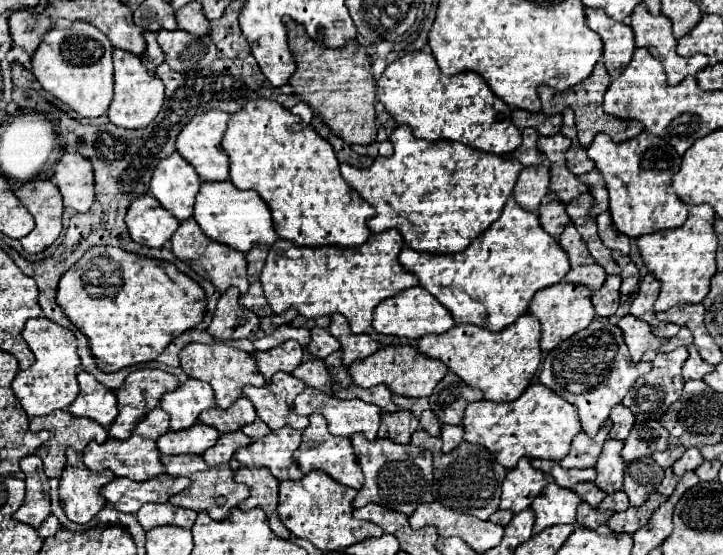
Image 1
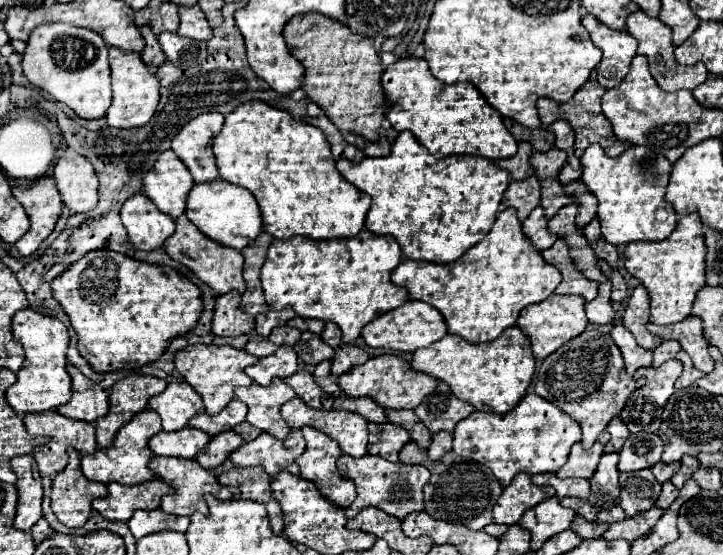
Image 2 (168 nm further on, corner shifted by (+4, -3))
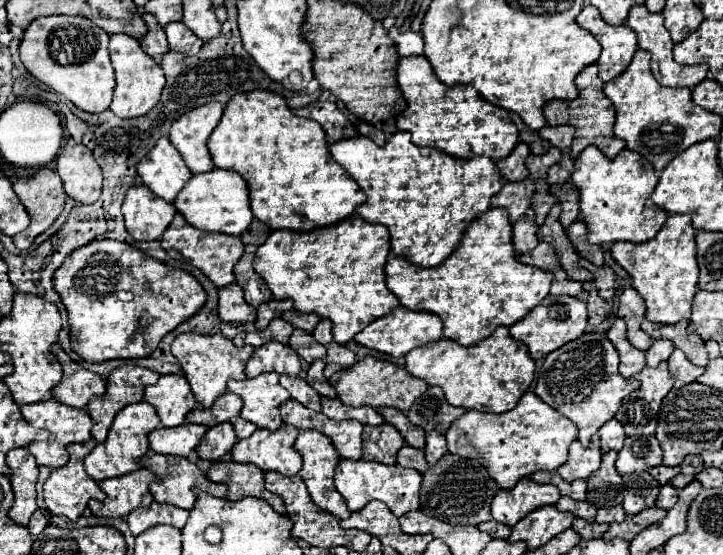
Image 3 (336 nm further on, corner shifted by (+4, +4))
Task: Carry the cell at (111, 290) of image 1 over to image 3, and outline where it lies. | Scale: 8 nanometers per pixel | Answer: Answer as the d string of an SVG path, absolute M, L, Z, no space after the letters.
M112 239L78 247L52 281L68 311L72 349L88 363L148 357L166 333L190 319L206 301L206 291L190 273Z

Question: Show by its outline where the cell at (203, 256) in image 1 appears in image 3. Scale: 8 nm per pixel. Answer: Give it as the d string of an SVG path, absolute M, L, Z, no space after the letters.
M176 213L174 221L166 229L166 233L162 237L162 247L166 251L168 249L180 251L186 259L190 259L194 263L194 267L198 267L208 279L212 279L216 287L226 287L226 285L230 285L230 283L236 281L232 269L234 269L234 265L238 263L238 259L244 253L244 245L240 241L240 237L232 237L232 235L226 235L226 233L210 233L210 231L196 229L196 227L192 227L182 217L182 213Z

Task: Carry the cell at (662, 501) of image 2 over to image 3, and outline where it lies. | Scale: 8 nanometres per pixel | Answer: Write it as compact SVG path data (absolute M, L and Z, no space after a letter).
M662 485L660 489L660 495L656 499L656 505L662 507L662 509L670 509L678 499L678 489L674 485Z

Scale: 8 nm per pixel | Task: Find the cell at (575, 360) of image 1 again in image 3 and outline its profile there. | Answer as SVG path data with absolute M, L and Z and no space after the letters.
M584 333L568 345L562 345L562 349L556 349L544 357L534 393L544 403L574 421L580 431L578 439L584 447L588 447L590 437L616 415L622 399L638 387L638 381L630 383L620 375L618 363L620 355L612 341L608 341L606 333Z

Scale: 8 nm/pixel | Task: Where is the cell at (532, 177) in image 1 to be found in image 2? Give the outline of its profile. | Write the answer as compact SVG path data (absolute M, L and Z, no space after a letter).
M530 176L520 182L518 180L510 182L502 200L504 208L514 208L518 212L520 222L524 222L538 204L540 204L540 182L536 176Z

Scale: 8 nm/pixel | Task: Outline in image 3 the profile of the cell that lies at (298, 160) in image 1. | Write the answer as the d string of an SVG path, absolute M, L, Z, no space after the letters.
M262 89L238 93L224 107L224 115L218 127L208 137L208 149L218 169L230 169L244 177L250 189L252 213L270 229L312 231L318 227L336 225L354 215L356 209L366 201L366 195L358 187L358 183L348 173L344 173L344 169L340 169L332 159L324 129L316 121L294 115L286 105L286 99L278 93Z

